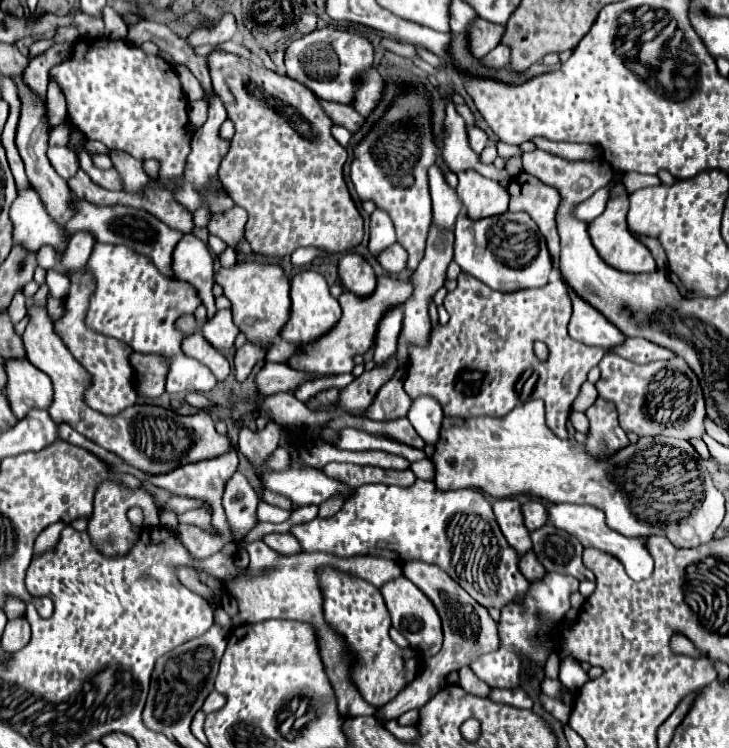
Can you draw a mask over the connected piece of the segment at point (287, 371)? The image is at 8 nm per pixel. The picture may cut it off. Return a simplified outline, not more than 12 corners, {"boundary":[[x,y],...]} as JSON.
{"boundary":[[265,362],[255,376],[263,396],[293,392],[307,376],[285,364]]}

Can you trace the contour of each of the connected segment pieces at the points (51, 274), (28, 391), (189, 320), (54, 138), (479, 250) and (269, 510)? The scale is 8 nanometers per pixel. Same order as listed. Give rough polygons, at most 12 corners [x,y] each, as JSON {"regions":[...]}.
{"regions":[[[55,269],[46,274],[50,294],[67,296],[69,279]],[[25,358],[7,360],[5,396],[17,420],[49,408],[47,374]],[[193,316],[177,320],[177,328],[191,336],[197,332],[197,320]],[[59,124],[51,130],[49,146],[67,146],[69,128]],[[525,212],[455,222],[453,260],[499,292],[541,288],[553,258]],[[259,502],[257,520],[279,524],[289,518],[289,510]]]}

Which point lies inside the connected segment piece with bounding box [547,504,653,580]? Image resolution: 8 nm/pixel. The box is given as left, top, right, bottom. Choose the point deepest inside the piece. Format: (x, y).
(587, 524)

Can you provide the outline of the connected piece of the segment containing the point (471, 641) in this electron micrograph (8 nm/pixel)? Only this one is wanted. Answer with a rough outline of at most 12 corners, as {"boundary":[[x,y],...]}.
{"boundary":[[401,566],[433,602],[445,648],[377,710],[385,724],[425,706],[463,652],[497,650],[489,612],[439,566]]}

